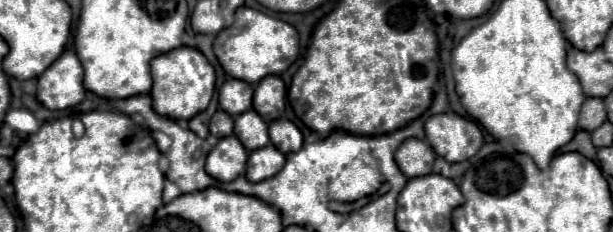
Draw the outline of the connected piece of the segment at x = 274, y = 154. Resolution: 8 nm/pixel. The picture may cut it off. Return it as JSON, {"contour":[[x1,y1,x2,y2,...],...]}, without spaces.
{"contour":[[269,145,263,147,261,151,251,151,249,153,249,163,247,163,247,179,251,183,257,183,261,179,269,179,273,177,277,171,281,171,281,167,285,165,285,155,281,155,281,151,277,151,277,147]]}

